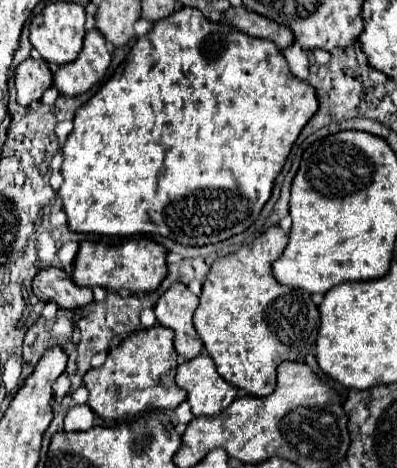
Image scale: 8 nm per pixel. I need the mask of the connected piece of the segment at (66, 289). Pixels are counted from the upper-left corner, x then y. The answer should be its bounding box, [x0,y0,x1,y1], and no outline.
[32,267,92,309]

